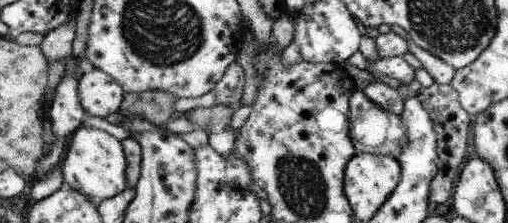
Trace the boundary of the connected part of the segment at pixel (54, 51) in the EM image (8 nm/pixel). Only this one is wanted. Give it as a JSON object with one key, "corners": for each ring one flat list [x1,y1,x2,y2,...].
{"corners":[[74,20,66,22,52,32,46,34,39,48,46,56,47,64,72,57,72,42,76,34,76,24]]}

